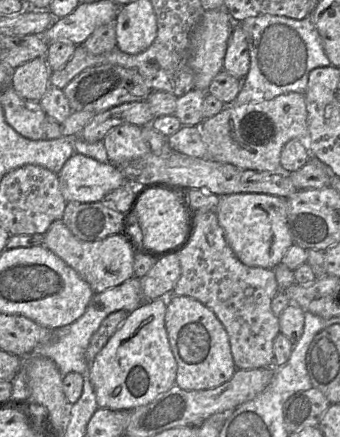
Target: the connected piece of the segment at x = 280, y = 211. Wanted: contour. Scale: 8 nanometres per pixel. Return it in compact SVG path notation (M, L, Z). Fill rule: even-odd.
M238 193L218 196L218 223L235 256L246 266L274 269L294 244L287 222L287 198L268 194Z

